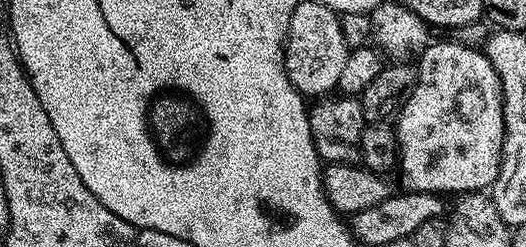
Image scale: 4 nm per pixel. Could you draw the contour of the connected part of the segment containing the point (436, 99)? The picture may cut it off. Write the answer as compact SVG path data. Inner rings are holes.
M457 39L437 41L427 45L421 57L417 58L418 82L396 118L397 172L402 172L402 181L406 184L403 186L411 193L461 195L489 190L502 162L502 144L506 134L502 84L481 48L461 45Z

